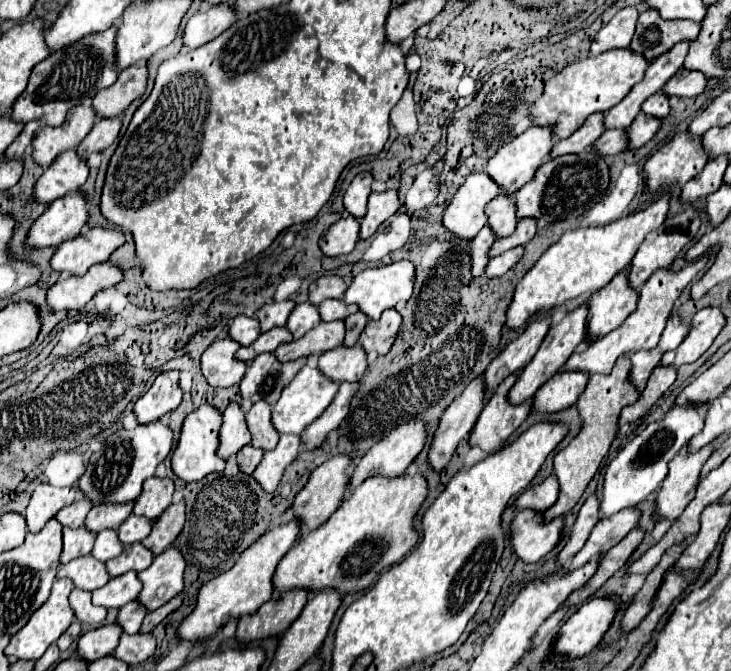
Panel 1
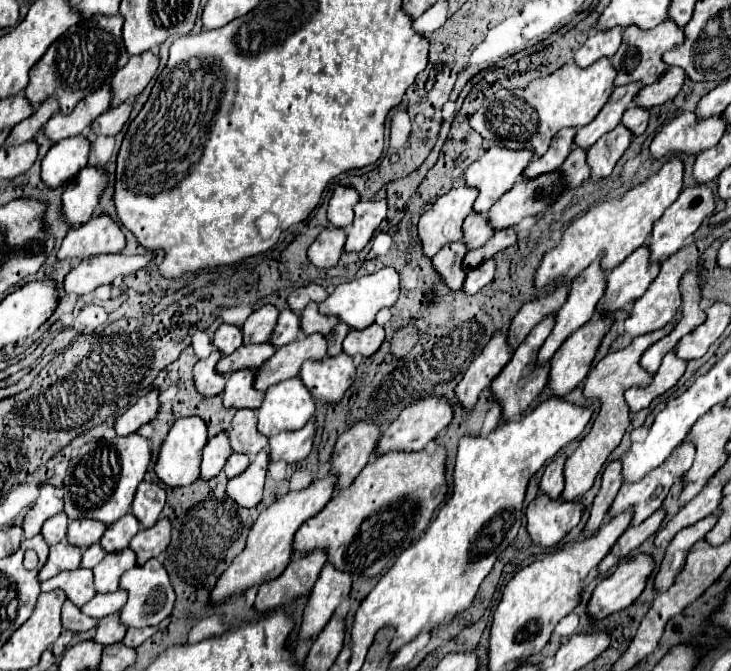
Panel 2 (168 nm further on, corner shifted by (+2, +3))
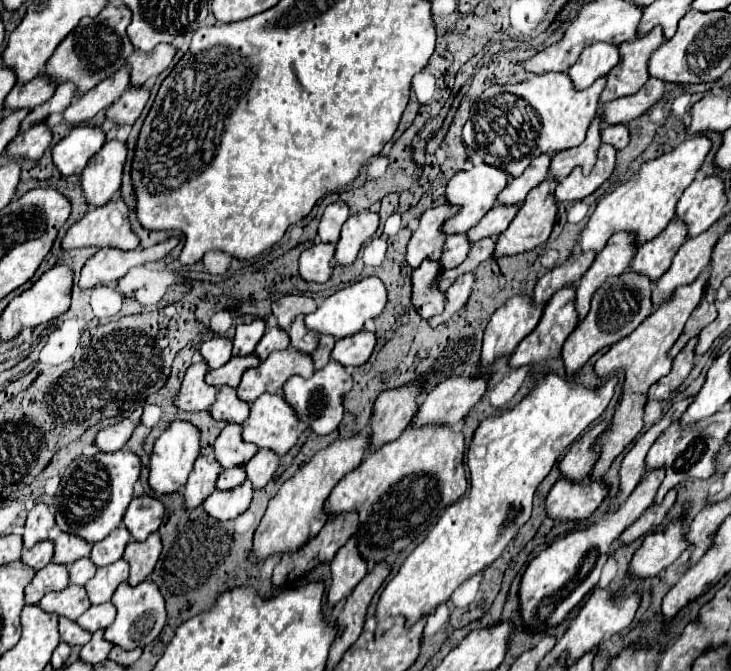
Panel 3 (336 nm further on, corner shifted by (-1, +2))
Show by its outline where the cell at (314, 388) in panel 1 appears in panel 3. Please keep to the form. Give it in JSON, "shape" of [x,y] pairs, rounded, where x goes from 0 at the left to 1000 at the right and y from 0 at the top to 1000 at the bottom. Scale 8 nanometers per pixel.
{"shape":[[[358,587],[342,605],[342,623],[334,629],[331,650],[356,668],[372,668],[391,677],[413,647],[410,617],[386,587]]]}

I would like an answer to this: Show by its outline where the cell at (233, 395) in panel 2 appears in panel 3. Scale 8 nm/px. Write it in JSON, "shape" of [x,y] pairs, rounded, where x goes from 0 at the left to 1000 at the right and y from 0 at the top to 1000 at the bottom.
{"shape":[[[304,575],[298,578],[298,590],[293,605],[287,608],[287,617],[295,626],[312,626],[312,629],[334,629],[342,617],[342,602],[326,593],[323,578]]]}

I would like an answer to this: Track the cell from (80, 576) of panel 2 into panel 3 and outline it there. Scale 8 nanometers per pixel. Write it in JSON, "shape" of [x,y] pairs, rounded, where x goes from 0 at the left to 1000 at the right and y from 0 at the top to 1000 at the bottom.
{"shape":[[[96,870],[82,882],[66,882],[52,900],[63,912],[77,912],[96,924],[104,924],[123,903],[123,894],[120,894],[115,873]]]}

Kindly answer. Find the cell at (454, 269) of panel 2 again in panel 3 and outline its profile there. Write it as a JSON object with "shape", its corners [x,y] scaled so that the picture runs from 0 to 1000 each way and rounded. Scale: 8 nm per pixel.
{"shape":[[[583,385],[564,408],[564,438],[566,438],[566,456],[575,465],[577,474],[591,474],[594,468],[602,468],[610,456],[610,438],[599,432],[596,417],[605,405],[602,387]]]}

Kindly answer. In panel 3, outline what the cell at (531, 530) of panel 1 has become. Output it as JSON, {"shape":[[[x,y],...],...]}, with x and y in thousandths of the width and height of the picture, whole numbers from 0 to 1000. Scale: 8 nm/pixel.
{"shape":[[[766,712],[747,742],[747,769],[761,778],[782,778],[804,772],[826,745],[829,724],[815,715],[799,715],[793,721]]]}

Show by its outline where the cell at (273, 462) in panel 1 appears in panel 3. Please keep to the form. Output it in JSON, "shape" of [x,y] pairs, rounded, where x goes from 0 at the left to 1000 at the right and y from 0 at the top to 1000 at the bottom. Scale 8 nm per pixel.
{"shape":[[[337,715],[317,730],[293,730],[293,736],[287,736],[287,742],[282,742],[279,760],[290,772],[317,775],[339,760],[339,754],[345,751],[345,739],[347,739],[345,718]]]}

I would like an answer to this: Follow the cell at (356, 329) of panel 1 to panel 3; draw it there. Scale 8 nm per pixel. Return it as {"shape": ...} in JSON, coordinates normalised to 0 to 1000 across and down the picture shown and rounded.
{"shape":[[[451,498],[438,501],[435,519],[427,525],[432,551],[435,551],[435,548],[443,548],[443,545],[451,539],[451,525],[454,525],[454,516],[457,516],[457,513],[460,513],[460,504],[457,504],[457,501],[451,501]]]}

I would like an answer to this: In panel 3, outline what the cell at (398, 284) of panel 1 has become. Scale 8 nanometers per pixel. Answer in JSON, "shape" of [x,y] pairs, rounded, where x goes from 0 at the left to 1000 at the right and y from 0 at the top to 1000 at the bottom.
{"shape":[[[506,411],[449,441],[432,465],[419,471],[419,486],[432,498],[454,498],[460,504],[473,504],[492,495],[501,477],[520,471],[523,462],[528,459],[528,450],[531,450],[531,435],[525,420],[520,414]]]}

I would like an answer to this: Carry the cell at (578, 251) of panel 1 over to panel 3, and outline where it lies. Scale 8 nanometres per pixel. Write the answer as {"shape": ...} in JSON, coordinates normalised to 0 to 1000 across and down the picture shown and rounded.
{"shape":[[[947,203],[936,209],[930,218],[925,218],[919,227],[906,230],[903,235],[878,244],[873,268],[859,268],[848,274],[845,280],[840,280],[832,292],[826,292],[818,301],[815,313],[804,325],[804,334],[791,349],[791,358],[788,358],[791,370],[796,376],[802,373],[818,376],[826,370],[832,355],[848,343],[867,349],[870,370],[884,364],[895,352],[900,352],[914,337],[914,331],[922,325],[925,301],[930,298],[933,286],[947,274],[969,224],[971,224],[971,209],[966,203]]]}

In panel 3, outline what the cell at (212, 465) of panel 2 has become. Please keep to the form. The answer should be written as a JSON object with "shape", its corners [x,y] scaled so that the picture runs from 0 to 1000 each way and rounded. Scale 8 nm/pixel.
{"shape":[[[274,680],[265,692],[265,703],[260,706],[254,718],[254,754],[274,754],[293,730],[295,730],[295,715],[301,706],[301,692],[295,683]]]}

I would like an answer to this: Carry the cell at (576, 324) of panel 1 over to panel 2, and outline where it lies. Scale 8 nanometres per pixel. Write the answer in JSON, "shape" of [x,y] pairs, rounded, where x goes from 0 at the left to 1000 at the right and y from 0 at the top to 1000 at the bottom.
{"shape":[[[822,383],[819,389],[811,389],[787,419],[781,419],[781,434],[773,449],[773,455],[762,463],[762,481],[754,493],[754,499],[746,505],[743,517],[737,520],[737,538],[748,541],[756,526],[767,517],[776,499],[798,487],[814,466],[814,455],[825,443],[828,431],[828,407],[822,401]]]}

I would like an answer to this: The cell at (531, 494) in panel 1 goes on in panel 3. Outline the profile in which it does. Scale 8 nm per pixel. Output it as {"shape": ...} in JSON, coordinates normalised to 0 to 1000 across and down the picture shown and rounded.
{"shape":[[[821,629],[813,638],[802,641],[774,674],[774,680],[766,689],[766,706],[769,712],[777,712],[780,718],[796,718],[802,709],[807,709],[807,700],[815,689],[818,671],[810,665],[821,644],[826,644],[832,629]]]}

